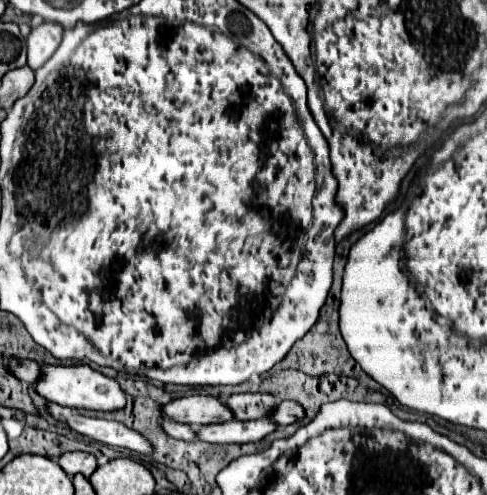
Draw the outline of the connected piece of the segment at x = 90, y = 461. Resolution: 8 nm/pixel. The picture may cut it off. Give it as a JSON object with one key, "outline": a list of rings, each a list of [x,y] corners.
{"outline":[[[69,452],[69,454],[63,454],[59,458],[59,466],[69,476],[83,474],[85,478],[89,478],[95,472],[95,468],[97,468],[97,460],[95,460],[93,454],[87,454],[87,452]]]}

